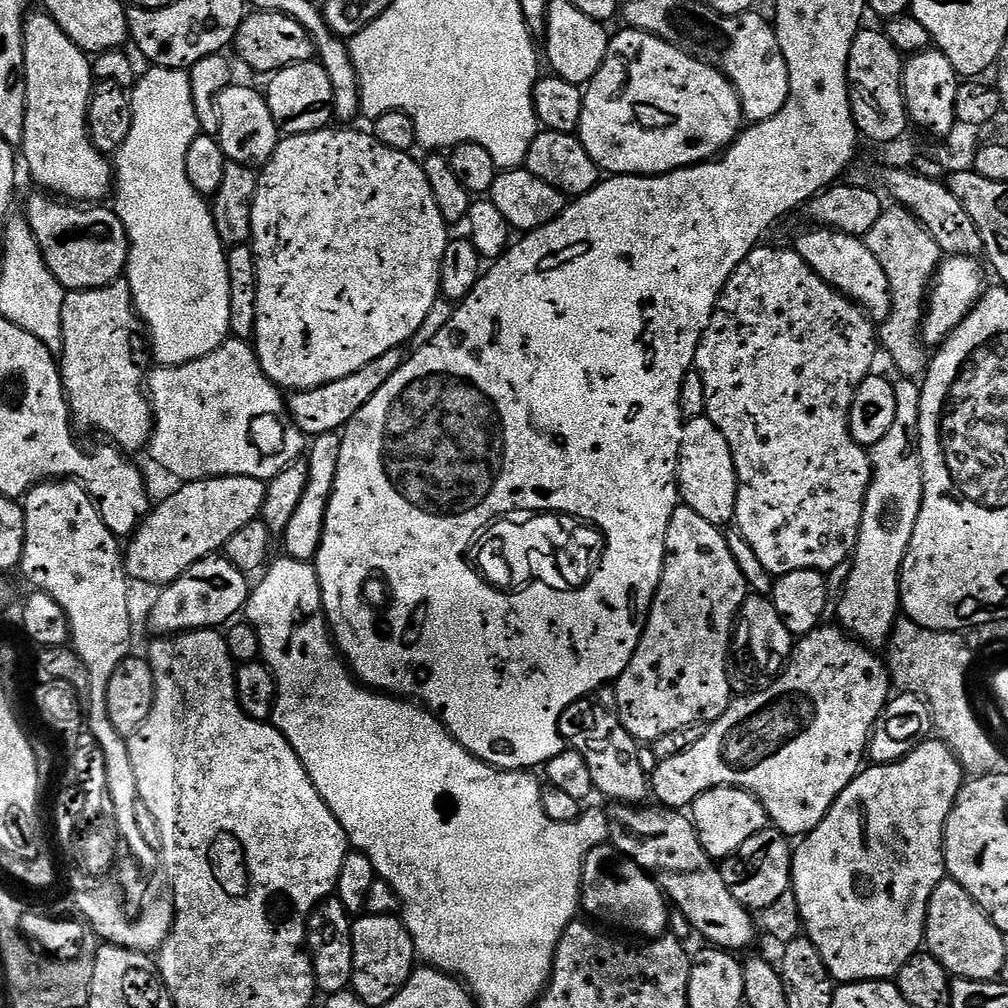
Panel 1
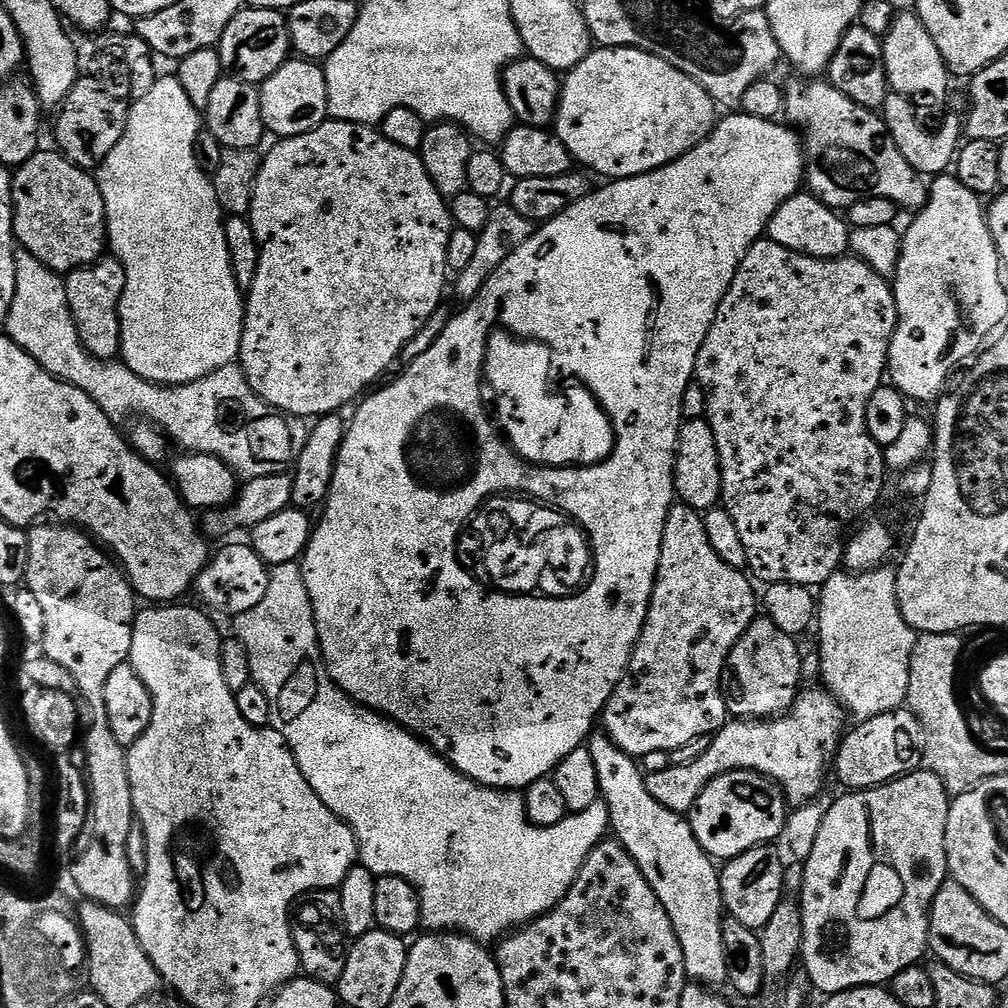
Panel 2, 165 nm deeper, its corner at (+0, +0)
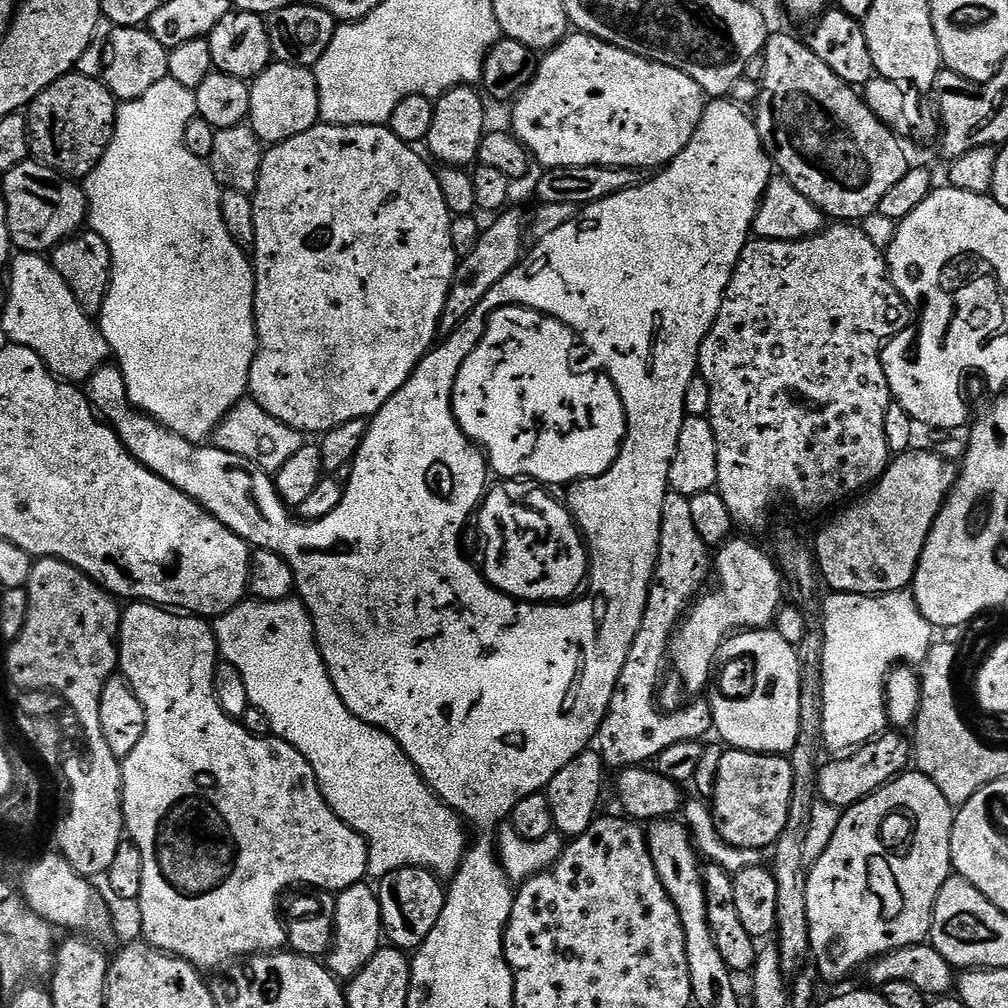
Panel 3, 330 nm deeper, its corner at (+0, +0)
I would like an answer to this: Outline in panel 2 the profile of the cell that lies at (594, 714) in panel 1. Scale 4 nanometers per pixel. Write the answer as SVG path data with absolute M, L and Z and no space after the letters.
M603 730L593 731L588 737L586 746L590 750L590 758L594 758L594 766L598 770L598 786L604 805L608 807L608 822L615 839L634 858L634 862L642 870L646 882L658 894L658 902L666 906L666 914L670 914L670 926L674 926L674 934L678 934L678 946L682 946L684 970L689 981L705 986L727 985L726 946L722 946L722 930L726 919L726 909L722 890L720 889L720 872L713 857L694 838L691 819L682 818L681 813L666 810L662 802L656 801L646 790L645 773L638 763L637 757L626 754L608 737Z

